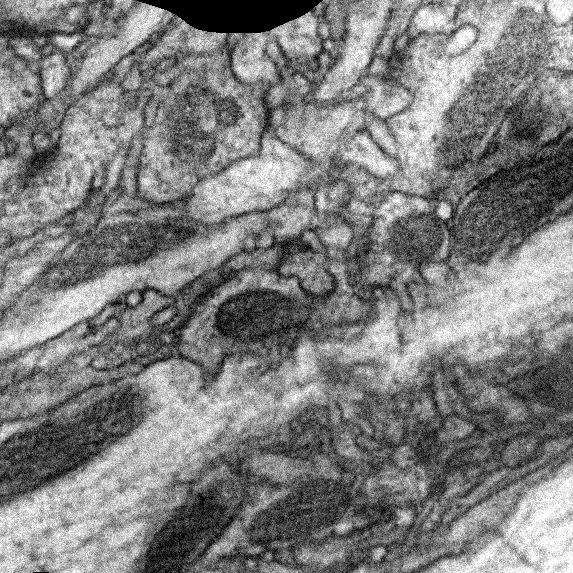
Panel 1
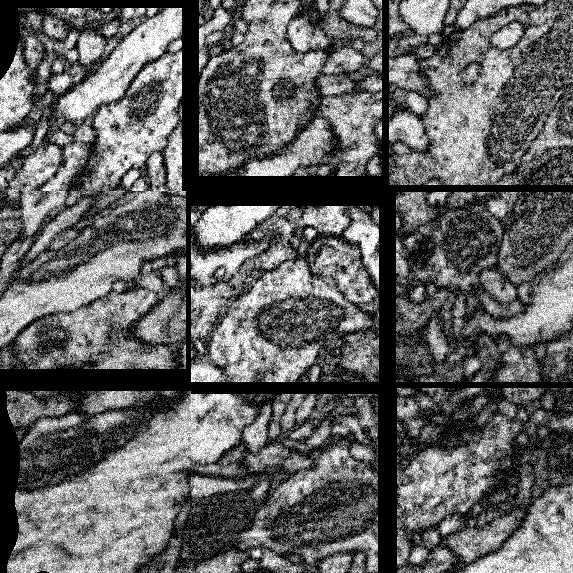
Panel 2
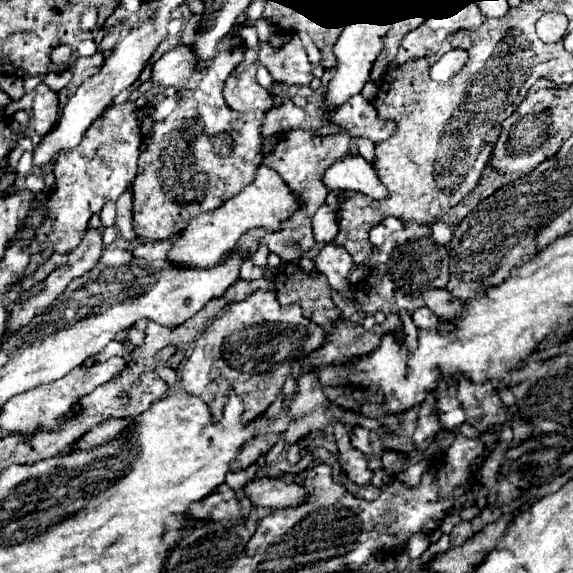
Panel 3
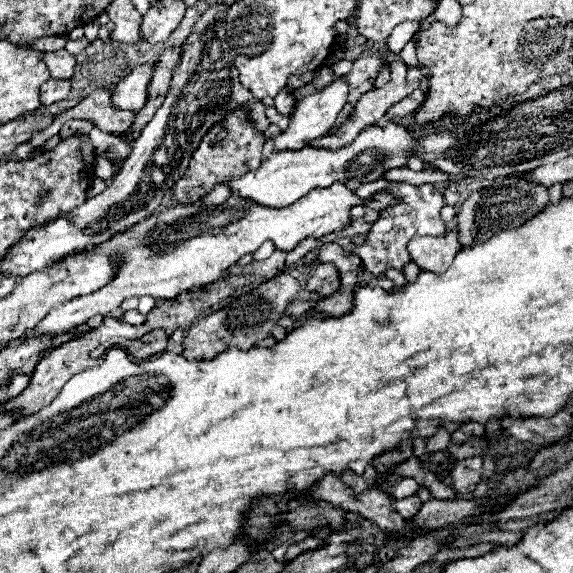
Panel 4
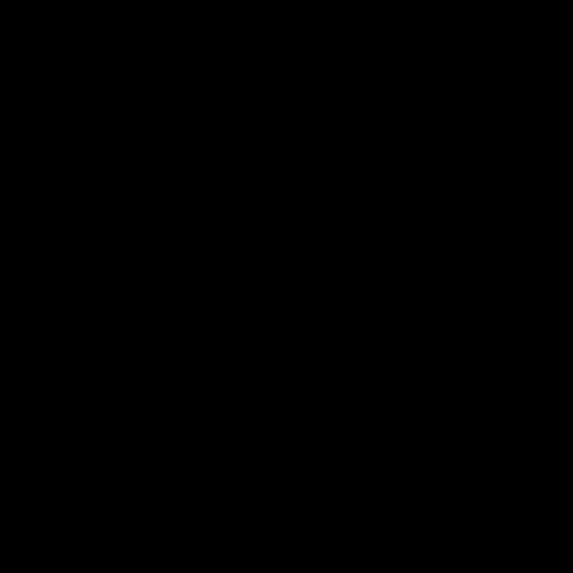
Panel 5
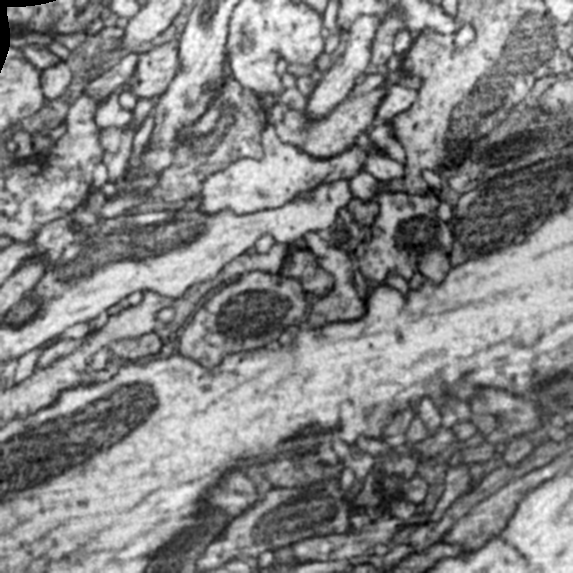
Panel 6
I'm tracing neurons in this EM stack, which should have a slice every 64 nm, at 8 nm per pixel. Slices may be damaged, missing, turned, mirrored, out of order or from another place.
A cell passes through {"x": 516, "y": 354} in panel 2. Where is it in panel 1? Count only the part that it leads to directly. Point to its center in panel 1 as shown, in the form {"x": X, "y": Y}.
{"x": 481, "y": 394}

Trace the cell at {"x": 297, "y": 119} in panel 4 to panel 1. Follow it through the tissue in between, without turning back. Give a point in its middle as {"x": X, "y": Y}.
{"x": 364, "y": 28}

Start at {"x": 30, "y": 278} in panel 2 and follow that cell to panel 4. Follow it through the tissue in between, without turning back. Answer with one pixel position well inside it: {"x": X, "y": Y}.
{"x": 184, "y": 247}

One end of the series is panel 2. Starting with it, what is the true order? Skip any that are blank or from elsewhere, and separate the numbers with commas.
2, 3, 1, 6, 4

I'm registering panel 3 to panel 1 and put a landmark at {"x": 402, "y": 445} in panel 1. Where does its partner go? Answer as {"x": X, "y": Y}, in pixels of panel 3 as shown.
{"x": 412, "y": 469}

